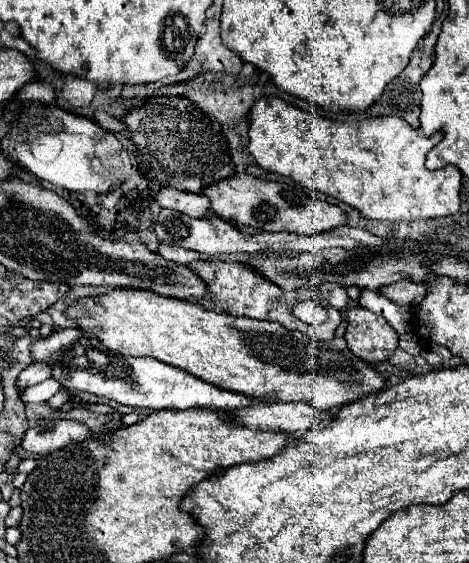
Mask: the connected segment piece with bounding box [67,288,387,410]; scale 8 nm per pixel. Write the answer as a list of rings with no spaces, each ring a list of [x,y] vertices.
[[[115,288],[99,298],[71,304],[67,316],[109,350],[167,362],[221,390],[257,400],[305,400],[319,410],[331,410],[381,392],[387,382],[375,368],[359,360],[339,336],[329,342],[313,340],[275,322],[259,324],[259,320],[223,316],[223,312],[207,312],[189,300],[165,298],[147,290]]]

